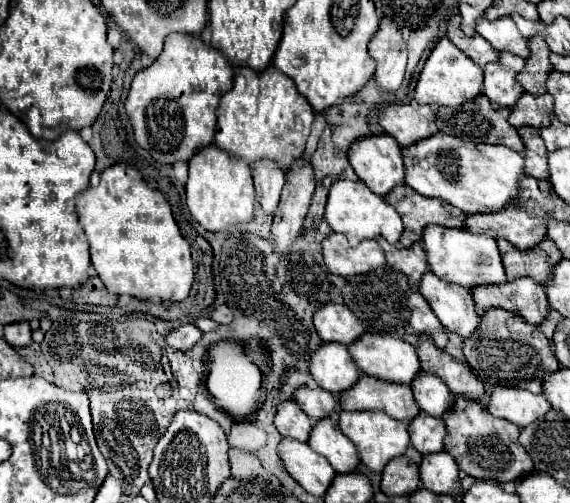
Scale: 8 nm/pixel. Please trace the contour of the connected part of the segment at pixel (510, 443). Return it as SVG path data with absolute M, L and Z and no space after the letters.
M456 396L452 408L442 416L446 424L444 448L454 456L460 470L478 480L496 480L500 484L514 482L534 470L534 464L518 442L520 428L508 420L494 418L478 400Z

